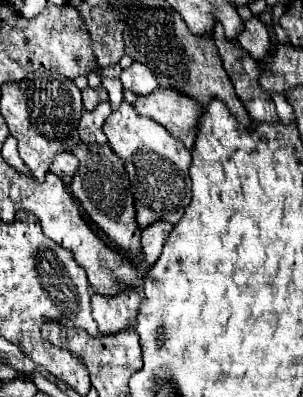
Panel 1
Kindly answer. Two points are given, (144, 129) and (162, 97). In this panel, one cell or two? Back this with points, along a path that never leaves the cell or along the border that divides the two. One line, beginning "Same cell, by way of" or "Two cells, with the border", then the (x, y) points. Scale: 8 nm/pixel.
Two cells, with the border (133, 105), (134, 110), (140, 116), (156, 120), (158, 124), (162, 124), (168, 130), (169, 135), (172, 135), (182, 144)

